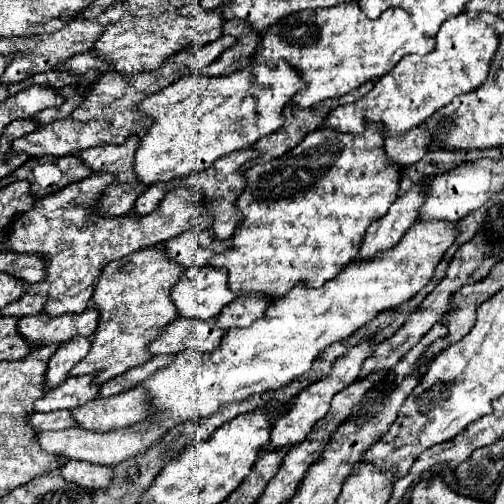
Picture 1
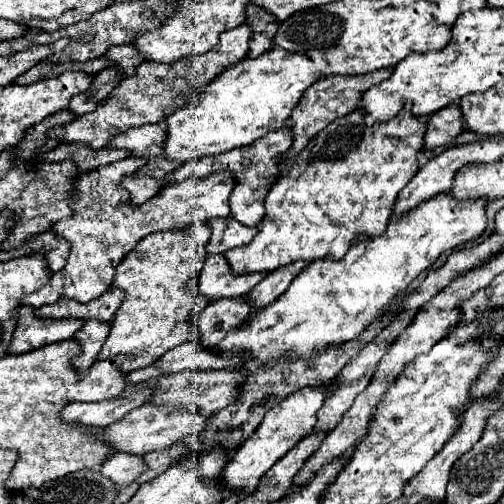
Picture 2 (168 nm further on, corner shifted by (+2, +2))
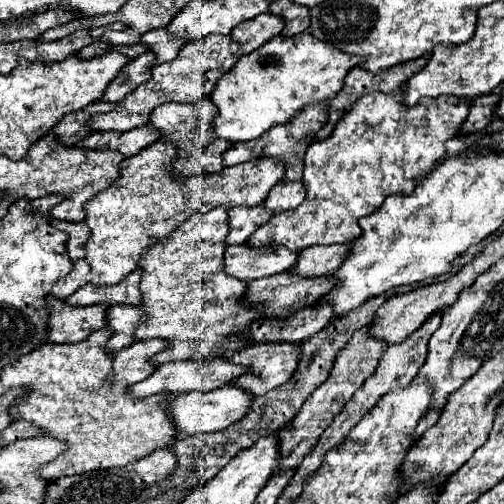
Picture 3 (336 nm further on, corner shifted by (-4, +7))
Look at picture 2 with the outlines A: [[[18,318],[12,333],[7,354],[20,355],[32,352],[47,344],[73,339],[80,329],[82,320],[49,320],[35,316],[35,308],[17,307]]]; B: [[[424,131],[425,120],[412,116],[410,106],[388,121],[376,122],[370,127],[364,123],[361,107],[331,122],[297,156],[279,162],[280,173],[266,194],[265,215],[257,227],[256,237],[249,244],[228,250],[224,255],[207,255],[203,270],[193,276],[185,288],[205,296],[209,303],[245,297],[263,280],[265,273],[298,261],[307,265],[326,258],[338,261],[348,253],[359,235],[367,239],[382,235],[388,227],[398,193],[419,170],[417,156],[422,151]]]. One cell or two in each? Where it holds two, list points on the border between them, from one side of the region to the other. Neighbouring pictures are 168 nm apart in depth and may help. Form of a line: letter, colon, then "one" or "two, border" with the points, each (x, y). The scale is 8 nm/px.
A: one
B: two, border (224, 255), (229, 268), (236, 275), (255, 272), (264, 273)

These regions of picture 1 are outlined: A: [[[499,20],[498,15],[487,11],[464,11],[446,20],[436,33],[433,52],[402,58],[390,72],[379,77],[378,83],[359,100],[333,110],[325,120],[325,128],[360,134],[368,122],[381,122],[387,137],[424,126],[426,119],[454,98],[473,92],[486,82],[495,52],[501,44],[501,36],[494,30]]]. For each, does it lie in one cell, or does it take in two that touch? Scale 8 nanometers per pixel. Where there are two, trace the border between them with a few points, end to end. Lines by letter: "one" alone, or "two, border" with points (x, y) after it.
A: one

